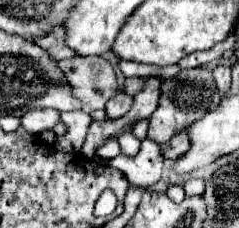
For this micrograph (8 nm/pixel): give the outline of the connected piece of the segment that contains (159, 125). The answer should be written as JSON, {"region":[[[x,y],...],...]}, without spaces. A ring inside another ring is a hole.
{"region":[[[196,67],[196,69],[186,69],[180,71],[172,79],[164,79],[160,87],[160,101],[156,113],[150,117],[148,125],[148,139],[166,145],[176,133],[182,129],[190,127],[194,121],[202,119],[206,111],[214,109],[220,103],[220,95],[216,89],[216,83],[212,79],[212,71],[206,67]]]}

